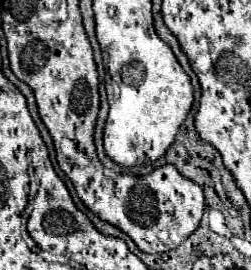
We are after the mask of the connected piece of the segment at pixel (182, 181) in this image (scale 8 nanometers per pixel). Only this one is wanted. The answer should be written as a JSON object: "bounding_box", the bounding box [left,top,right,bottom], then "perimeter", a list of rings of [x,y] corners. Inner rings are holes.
{"bounding_box":[71,146,205,252],"perimeter":[[[93,146],[89,148],[91,150],[87,150],[87,154],[91,164],[85,168],[83,176],[71,178],[71,182],[85,206],[101,220],[129,234],[141,252],[169,252],[197,230],[205,212],[203,190],[197,182],[179,174],[173,164],[165,164],[147,176],[121,174],[117,178],[107,178]]]}

